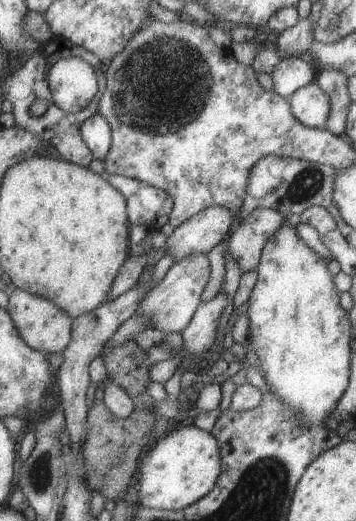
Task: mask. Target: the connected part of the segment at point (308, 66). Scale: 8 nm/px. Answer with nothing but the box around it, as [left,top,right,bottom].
[270,57,319,98]

